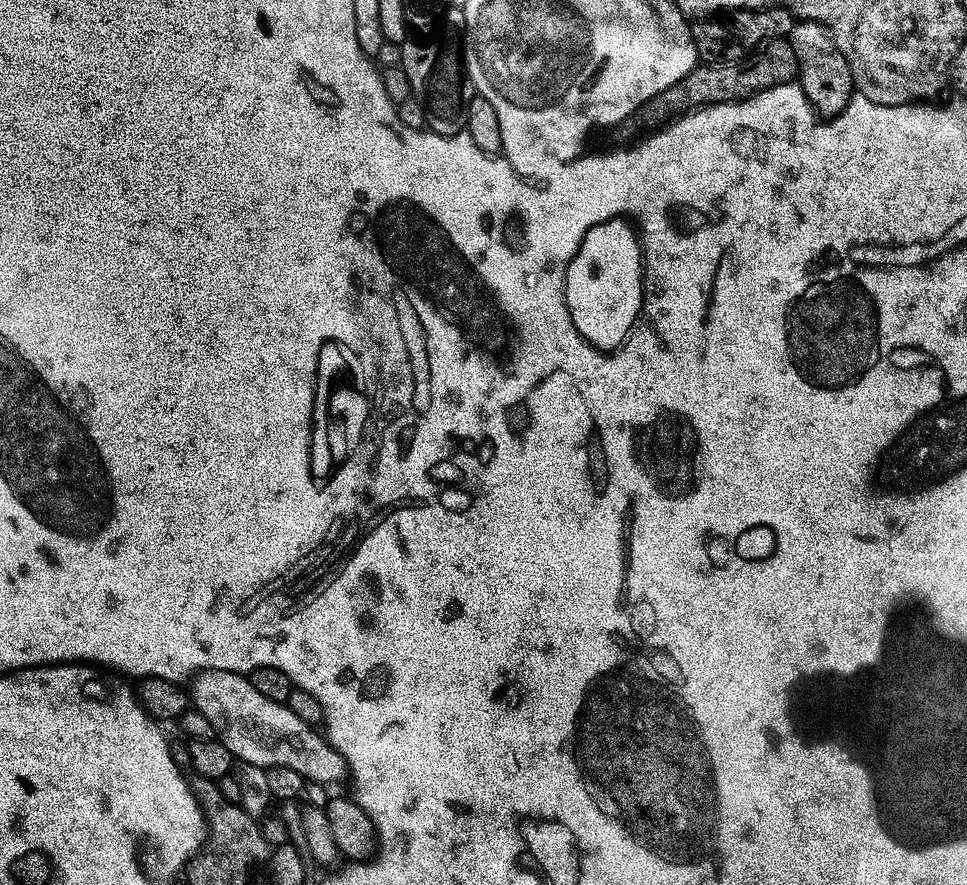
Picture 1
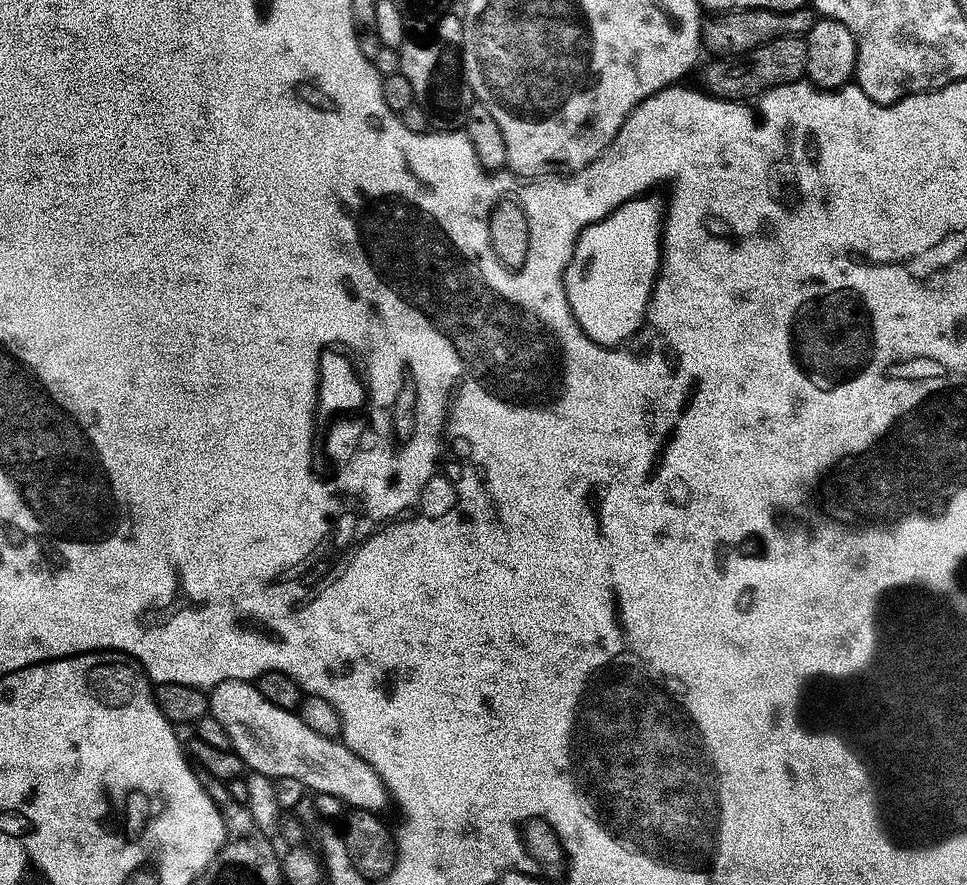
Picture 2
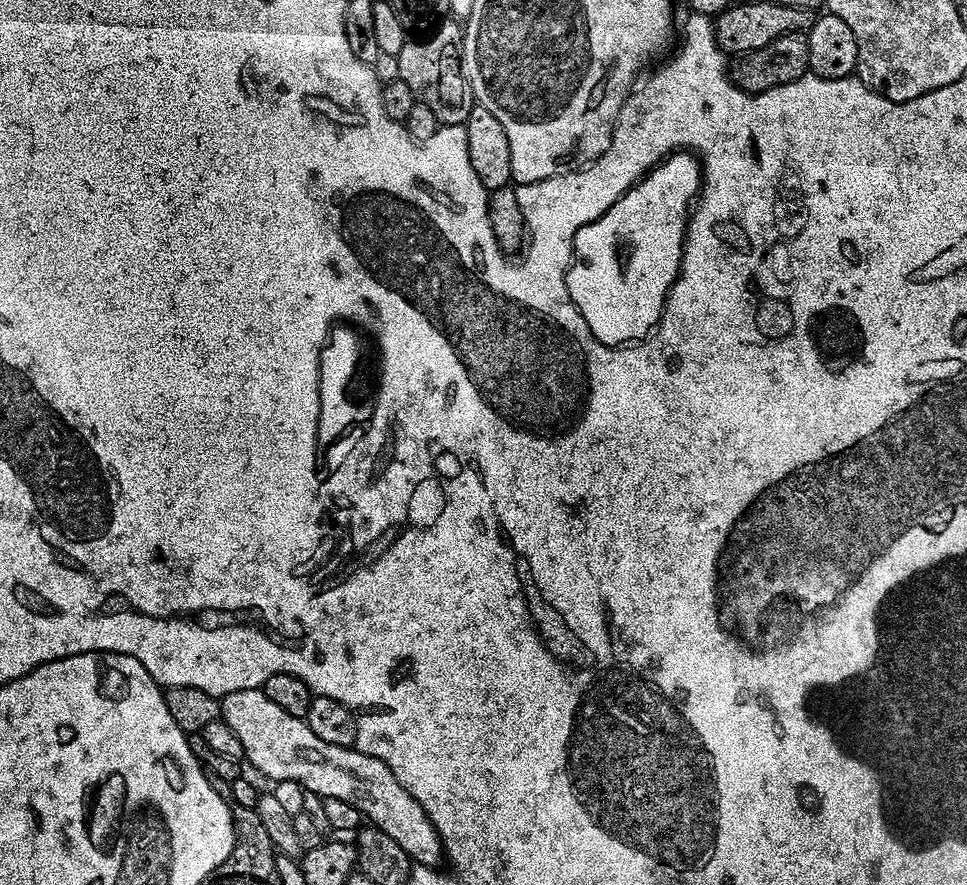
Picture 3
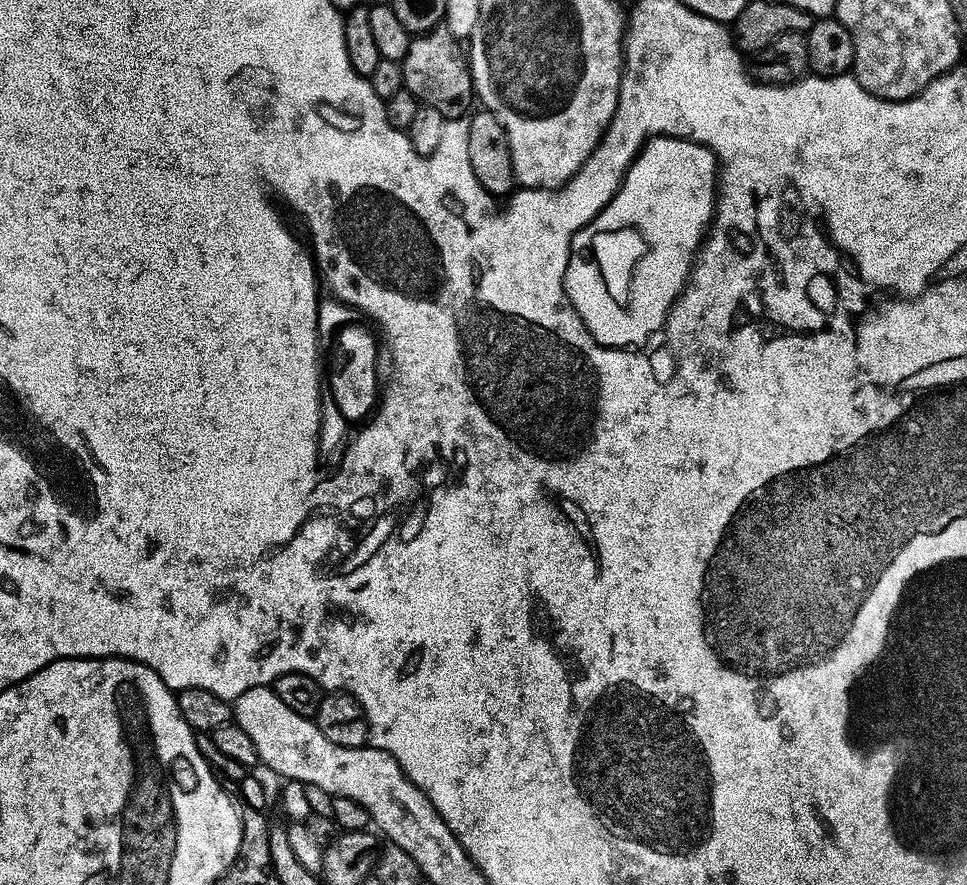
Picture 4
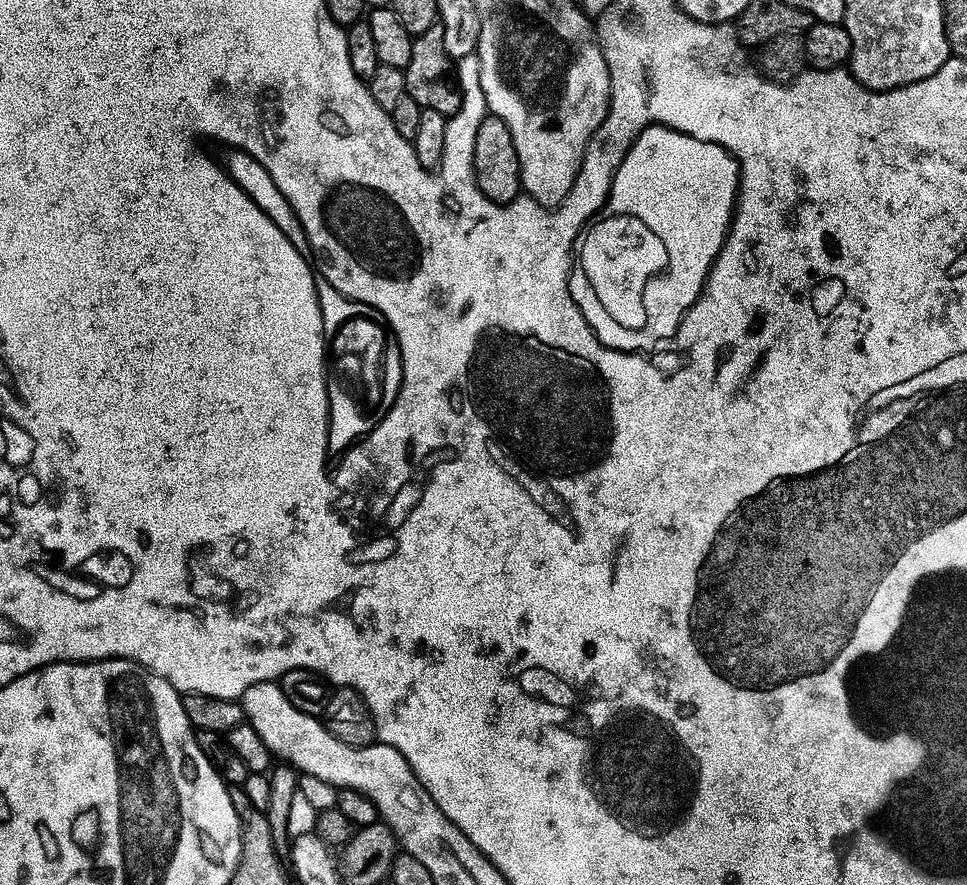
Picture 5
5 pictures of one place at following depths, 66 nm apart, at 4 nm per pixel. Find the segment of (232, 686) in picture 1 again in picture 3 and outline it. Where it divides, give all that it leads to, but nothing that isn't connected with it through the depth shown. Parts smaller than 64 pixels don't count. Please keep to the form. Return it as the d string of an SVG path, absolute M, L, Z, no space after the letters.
M246 690L223 697L223 717L230 730L238 734L244 747L246 760L260 769L269 781L298 782L305 792L313 792L324 800L338 798L358 806L365 821L378 831L384 831L406 850L409 858L424 868L439 869L446 853L438 830L430 822L426 810L394 778L390 766L373 756L367 756L355 748L330 746L322 742L314 730L303 720L286 714L266 698L263 690Z

